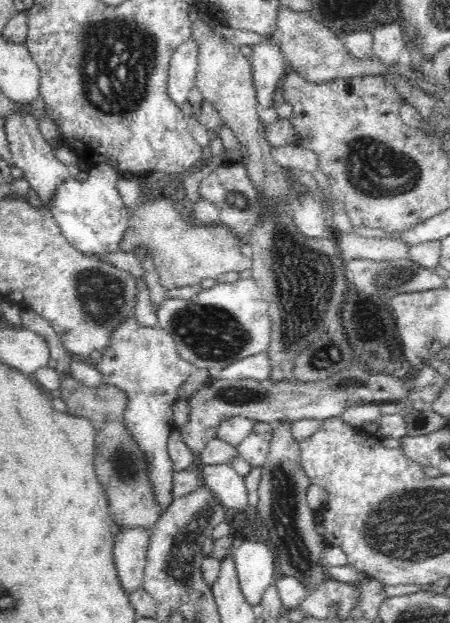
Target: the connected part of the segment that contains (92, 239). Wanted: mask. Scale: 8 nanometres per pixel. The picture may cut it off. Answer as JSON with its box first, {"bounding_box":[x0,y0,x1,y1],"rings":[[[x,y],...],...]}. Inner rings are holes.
{"bounding_box":[46,161,129,257],"rings":[[[92,161],[89,165],[88,173],[89,180],[87,181],[77,181],[75,178],[72,178],[58,184],[58,189],[52,195],[52,201],[50,201],[50,205],[46,209],[48,209],[48,212],[56,220],[64,237],[78,251],[86,255],[95,254],[100,257],[104,254],[114,253],[119,250],[120,240],[129,227],[129,213],[116,187],[118,175],[108,164],[100,163],[100,165],[96,165]]]}

